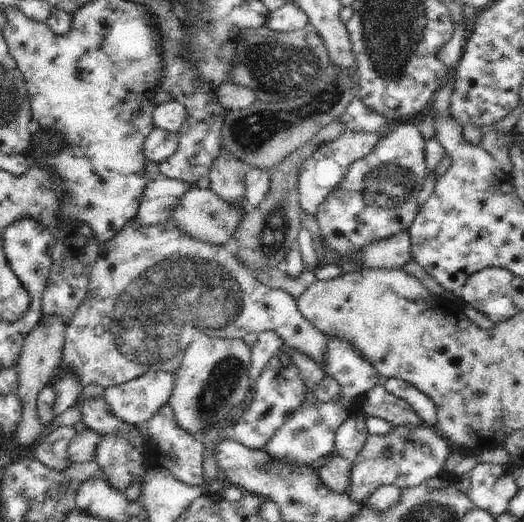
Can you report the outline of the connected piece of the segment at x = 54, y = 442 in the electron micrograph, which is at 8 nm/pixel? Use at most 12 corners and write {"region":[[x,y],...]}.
{"region":[[75,427],[45,434],[33,457],[52,470],[73,464],[67,448]]}

